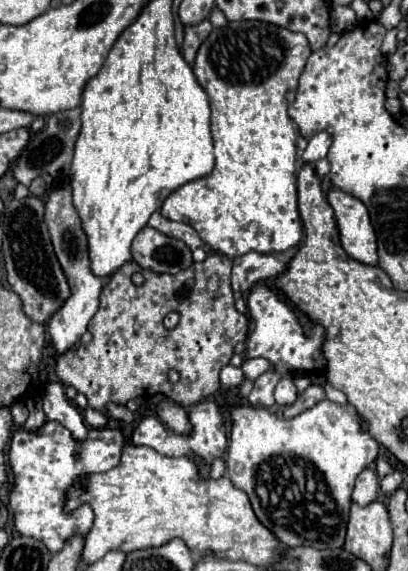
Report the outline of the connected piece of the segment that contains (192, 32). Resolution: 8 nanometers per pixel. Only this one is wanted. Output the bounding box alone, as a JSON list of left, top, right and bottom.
[183,19,213,65]

